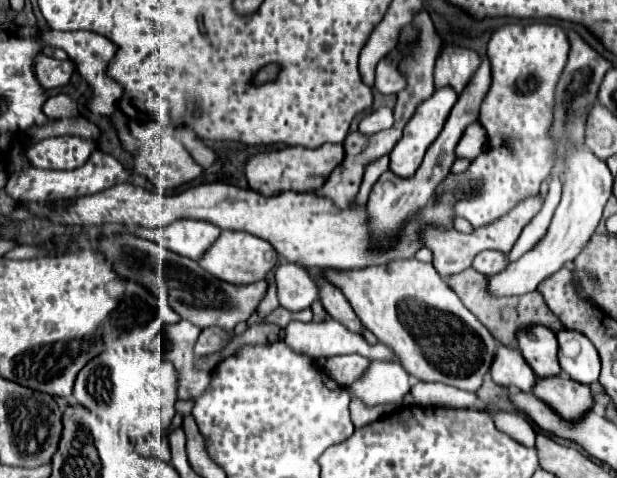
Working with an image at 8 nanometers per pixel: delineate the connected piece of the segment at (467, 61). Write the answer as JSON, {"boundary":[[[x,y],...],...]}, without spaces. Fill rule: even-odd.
{"boundary":[[[447,46],[435,64],[435,88],[455,88],[457,94],[465,90],[477,72],[481,58],[477,52],[457,46]]]}

